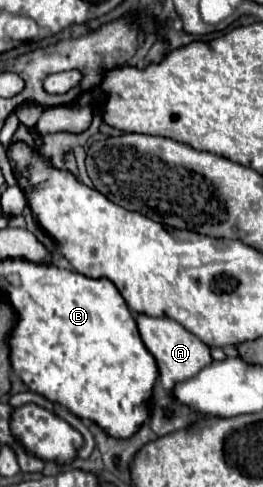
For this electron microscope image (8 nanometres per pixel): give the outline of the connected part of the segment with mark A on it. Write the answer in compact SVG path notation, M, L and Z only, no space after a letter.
M137 315L135 323L137 323L139 335L143 339L143 345L147 347L147 351L157 361L159 383L161 383L161 387L167 393L171 393L171 389L173 389L175 383L195 377L205 365L209 365L213 361L211 355L209 355L209 347L205 343L201 343L201 339L197 339L185 327L181 327L177 321L159 319L159 317L155 319L155 317L149 317L149 315Z

